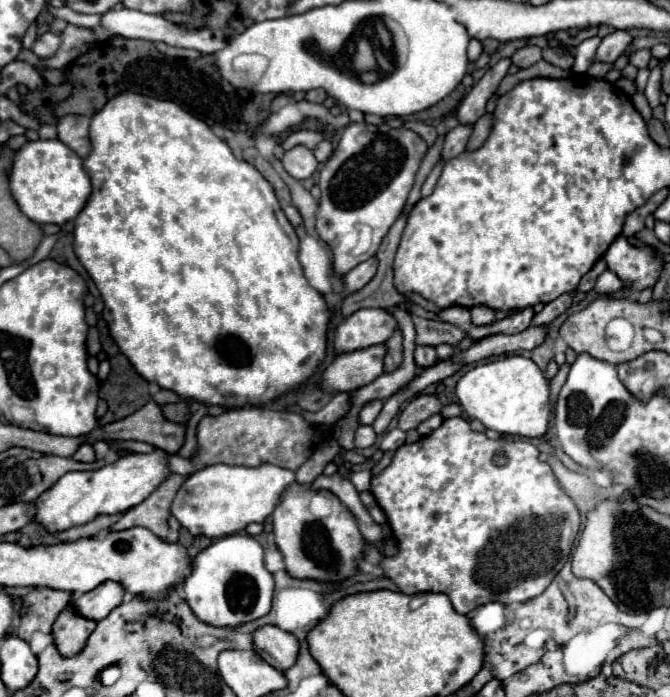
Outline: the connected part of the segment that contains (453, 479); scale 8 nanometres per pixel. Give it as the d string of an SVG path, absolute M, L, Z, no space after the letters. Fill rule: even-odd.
M447 418L429 436L425 436L425 438L421 436L417 442L403 444L401 448L397 448L391 464L385 470L381 470L377 476L371 478L371 492L377 500L377 504L381 506L381 510L385 512L389 526L393 522L391 532L397 540L397 548L399 548L399 552L395 556L381 558L379 566L383 568L385 576L393 578L393 582L405 594L419 594L419 592L443 592L443 594L447 594L453 608L459 614L469 614L473 608L487 604L487 602L493 602L493 600L497 600L501 604L511 604L511 602L525 602L525 600L539 596L551 584L551 580L563 568L563 564L567 562L567 556L571 554L573 544L577 540L577 534L579 534L581 516L579 516L575 502L557 484L551 466L547 462L541 462L537 456L539 456L539 450L529 440L521 440L521 438L519 440L505 440L505 442L503 440L489 440L485 434L473 432L469 422L463 418ZM499 452L503 452L507 458L507 462L503 466L493 462L493 456Z

